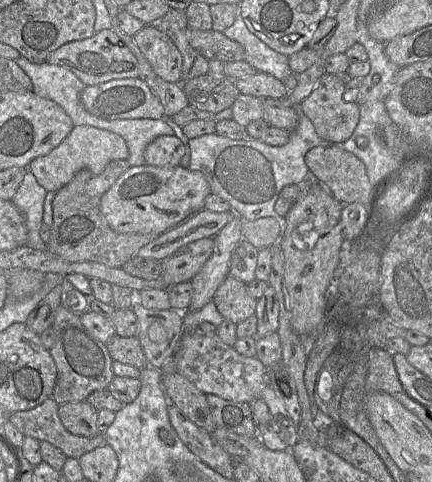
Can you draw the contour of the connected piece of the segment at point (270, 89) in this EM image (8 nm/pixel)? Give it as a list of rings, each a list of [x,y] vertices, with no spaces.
[[[261,71],[254,75],[235,80],[235,86],[241,94],[256,97],[284,98],[287,88],[283,81],[269,73]]]

